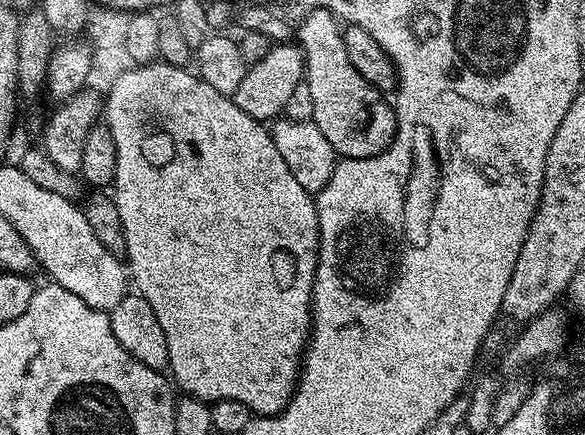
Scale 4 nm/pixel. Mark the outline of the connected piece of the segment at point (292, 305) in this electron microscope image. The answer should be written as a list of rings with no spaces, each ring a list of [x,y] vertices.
[[[152,62],[150,64],[140,64],[132,66],[127,72],[121,74],[115,79],[111,88],[105,92],[105,123],[107,128],[113,134],[113,142],[117,146],[117,174],[113,185],[113,195],[117,214],[121,214],[121,226],[125,230],[125,242],[127,243],[127,255],[125,257],[126,267],[129,269],[130,279],[137,287],[138,295],[153,306],[153,314],[157,314],[157,322],[161,322],[161,330],[165,334],[165,342],[169,342],[169,372],[173,377],[174,383],[188,396],[195,396],[199,400],[214,402],[216,400],[236,400],[245,405],[245,407],[255,416],[277,416],[283,411],[283,408],[290,402],[291,395],[295,393],[295,386],[299,382],[299,370],[301,367],[301,357],[307,350],[307,341],[311,334],[311,291],[315,281],[315,271],[319,261],[319,223],[317,222],[317,210],[315,209],[315,197],[312,193],[304,190],[297,183],[297,178],[289,174],[289,166],[285,166],[285,158],[281,158],[281,153],[277,151],[277,146],[273,146],[268,125],[266,123],[249,118],[241,106],[237,106],[234,99],[230,96],[222,96],[209,82],[205,82],[194,71],[187,68],[178,68],[172,64],[162,62]]]

